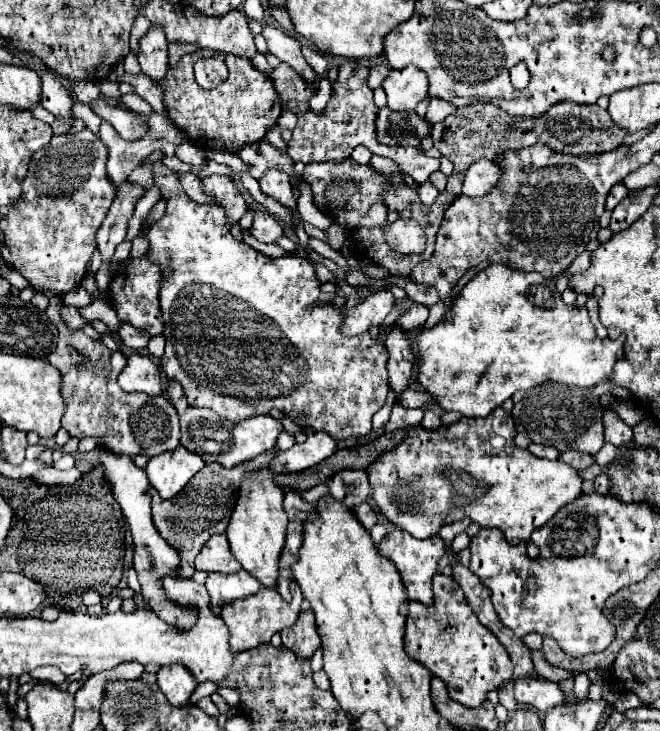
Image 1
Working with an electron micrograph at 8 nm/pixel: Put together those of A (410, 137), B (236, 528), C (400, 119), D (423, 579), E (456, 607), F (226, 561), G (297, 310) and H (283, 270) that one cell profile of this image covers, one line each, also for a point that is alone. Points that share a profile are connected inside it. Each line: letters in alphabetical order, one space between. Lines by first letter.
A C
B
D
E
F
G H

